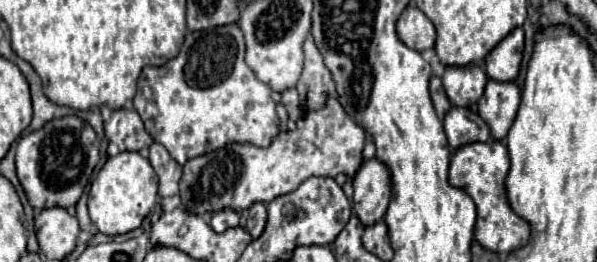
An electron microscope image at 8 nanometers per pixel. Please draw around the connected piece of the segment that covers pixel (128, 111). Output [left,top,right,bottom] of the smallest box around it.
[106,106,154,152]

